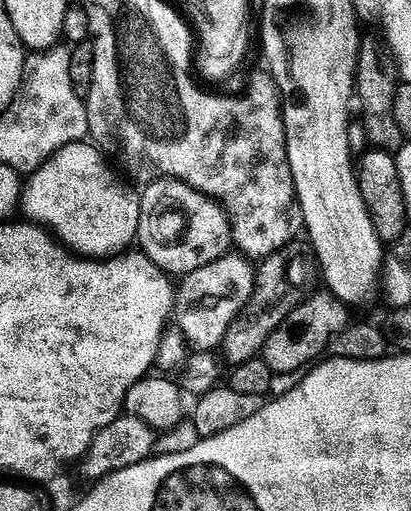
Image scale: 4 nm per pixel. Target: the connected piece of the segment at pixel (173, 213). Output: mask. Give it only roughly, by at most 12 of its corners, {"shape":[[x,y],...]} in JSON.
{"shape":[[175,177],[139,193],[138,248],[168,275],[232,248],[223,206]]}

